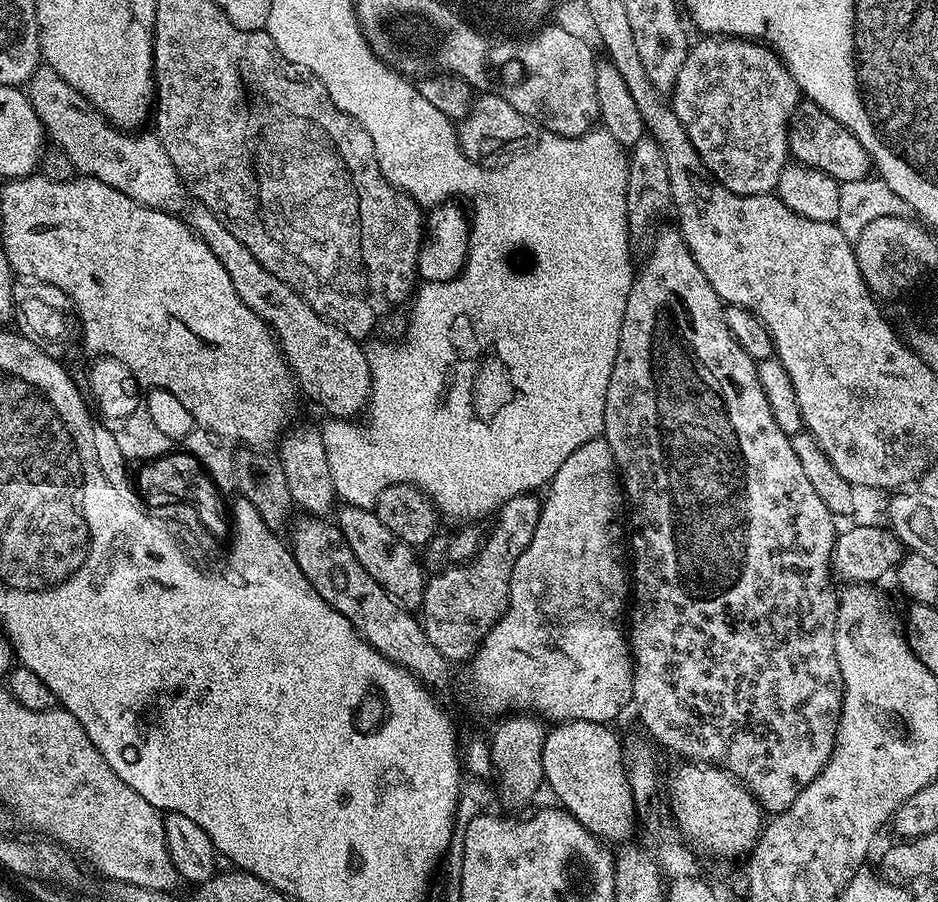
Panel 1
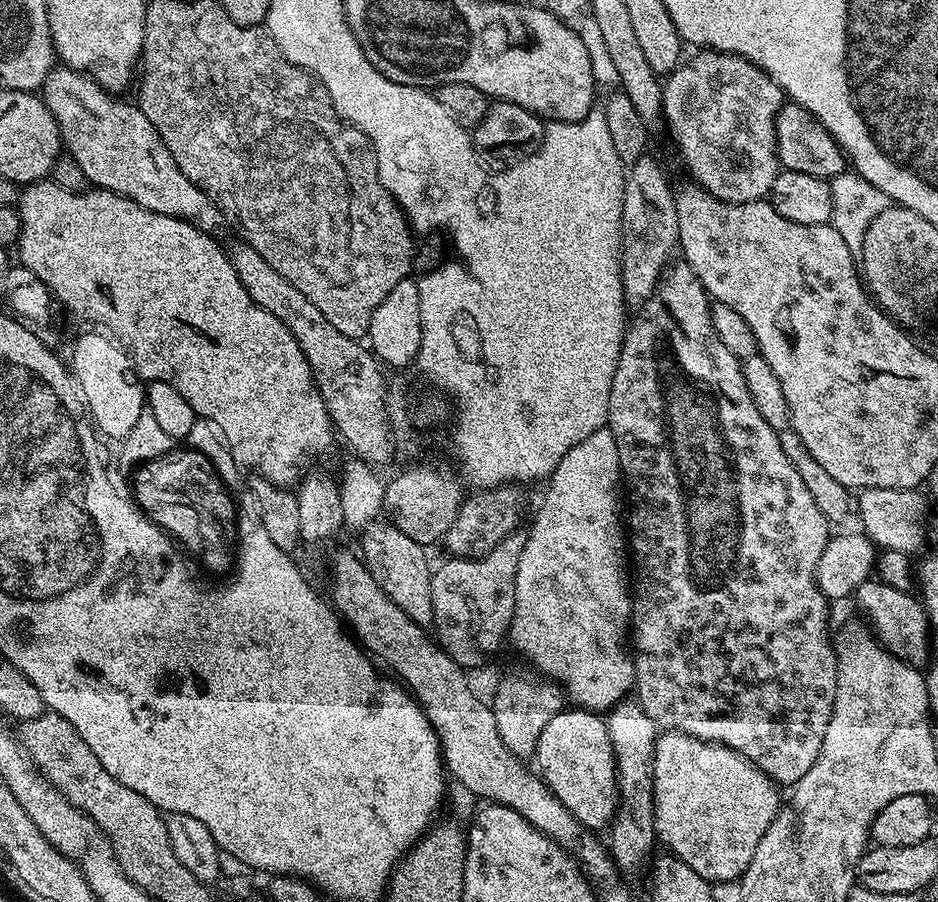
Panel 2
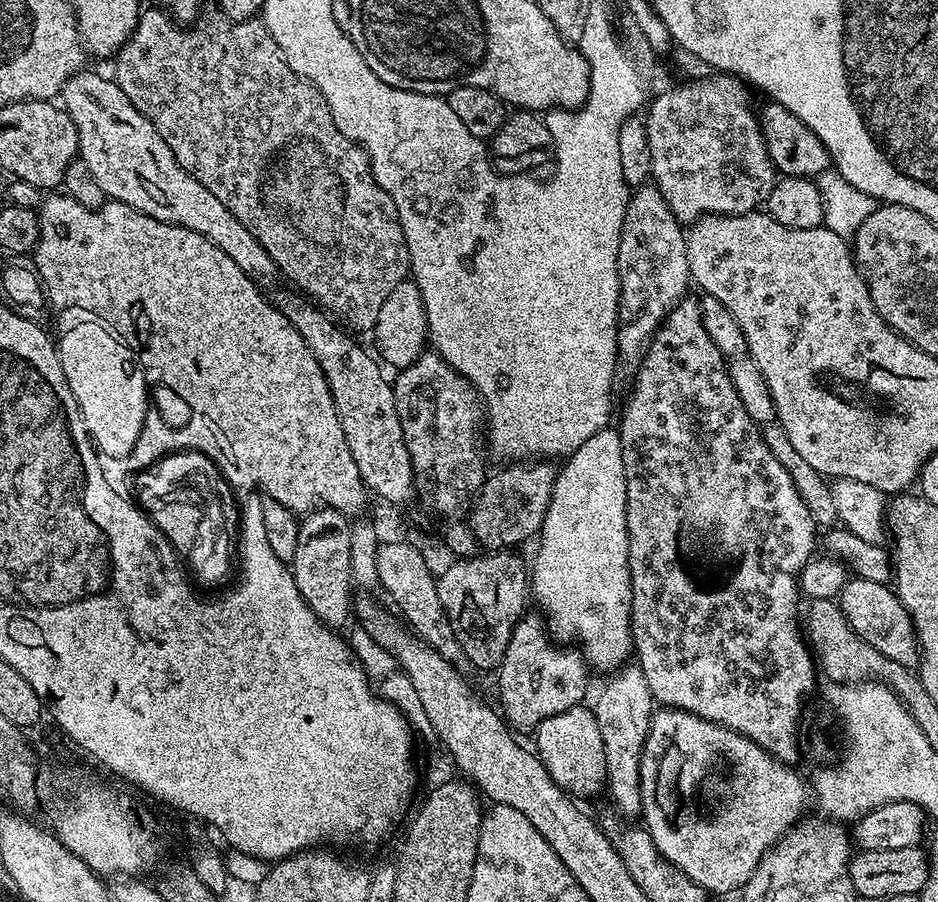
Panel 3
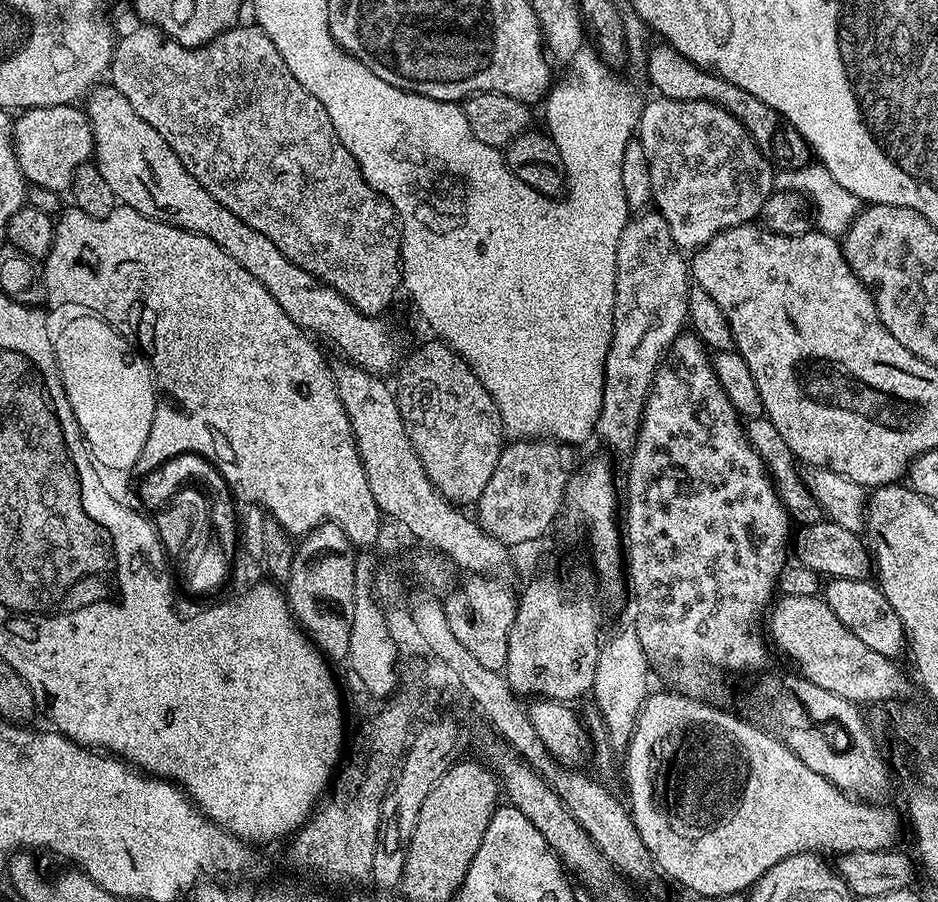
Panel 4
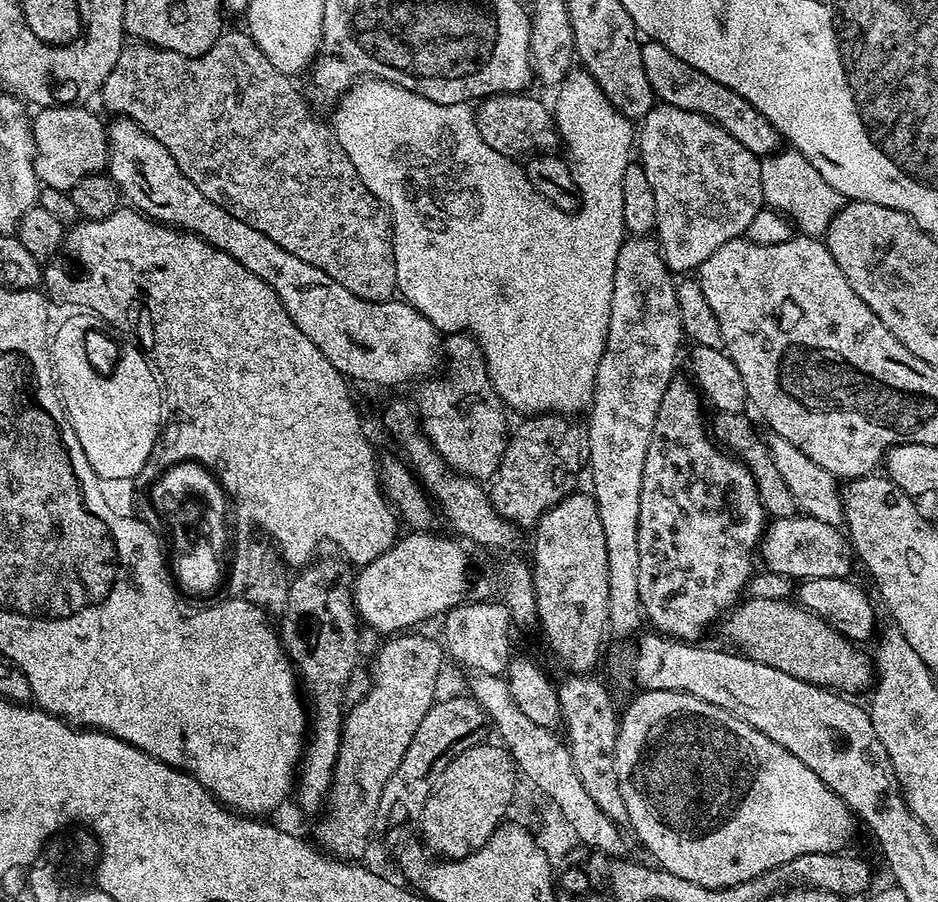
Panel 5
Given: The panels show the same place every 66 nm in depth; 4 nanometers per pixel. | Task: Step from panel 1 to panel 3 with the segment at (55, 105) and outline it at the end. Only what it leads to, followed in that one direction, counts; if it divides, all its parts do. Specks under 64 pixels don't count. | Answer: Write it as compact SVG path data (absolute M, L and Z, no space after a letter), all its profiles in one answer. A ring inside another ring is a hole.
M81 70L64 84L62 107L70 114L78 130L78 158L94 173L108 200L117 200L158 222L173 224L202 234L222 254L230 254L240 269L257 282L278 276L274 258L266 254L262 242L230 214L230 210L198 178L194 178L174 158L174 150L166 146L166 138L154 130L146 118L122 94L115 79L99 76L96 72Z

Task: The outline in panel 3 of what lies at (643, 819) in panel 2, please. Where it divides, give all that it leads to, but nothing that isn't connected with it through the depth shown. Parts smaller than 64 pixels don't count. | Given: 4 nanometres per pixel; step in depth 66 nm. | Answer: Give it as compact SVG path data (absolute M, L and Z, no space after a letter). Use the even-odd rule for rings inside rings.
M632 662L611 673L607 677L600 697L594 703L598 730L602 734L602 746L606 746L606 785L607 795L612 795L616 803L615 811L625 821L632 820L643 813L642 782L640 781L640 763L642 750L646 746L646 738L650 730L650 722L654 711L654 701L650 688L646 686L646 678L639 664Z

